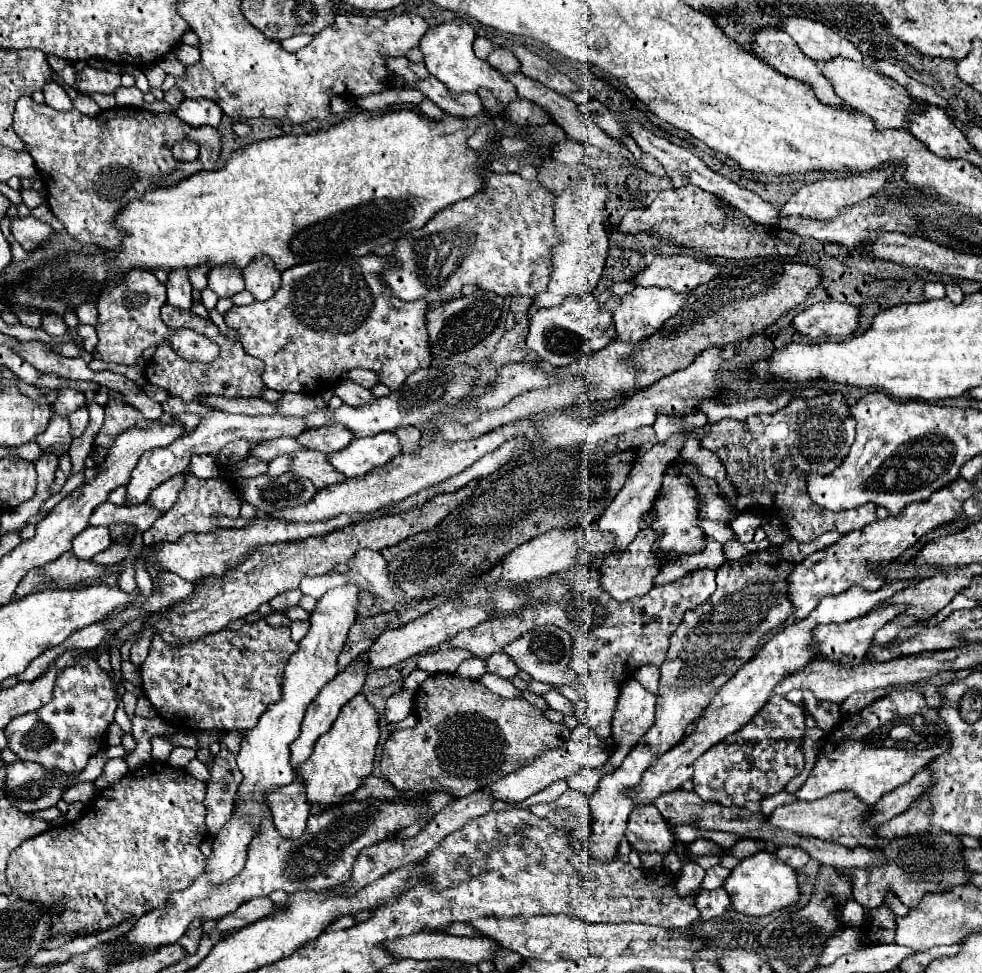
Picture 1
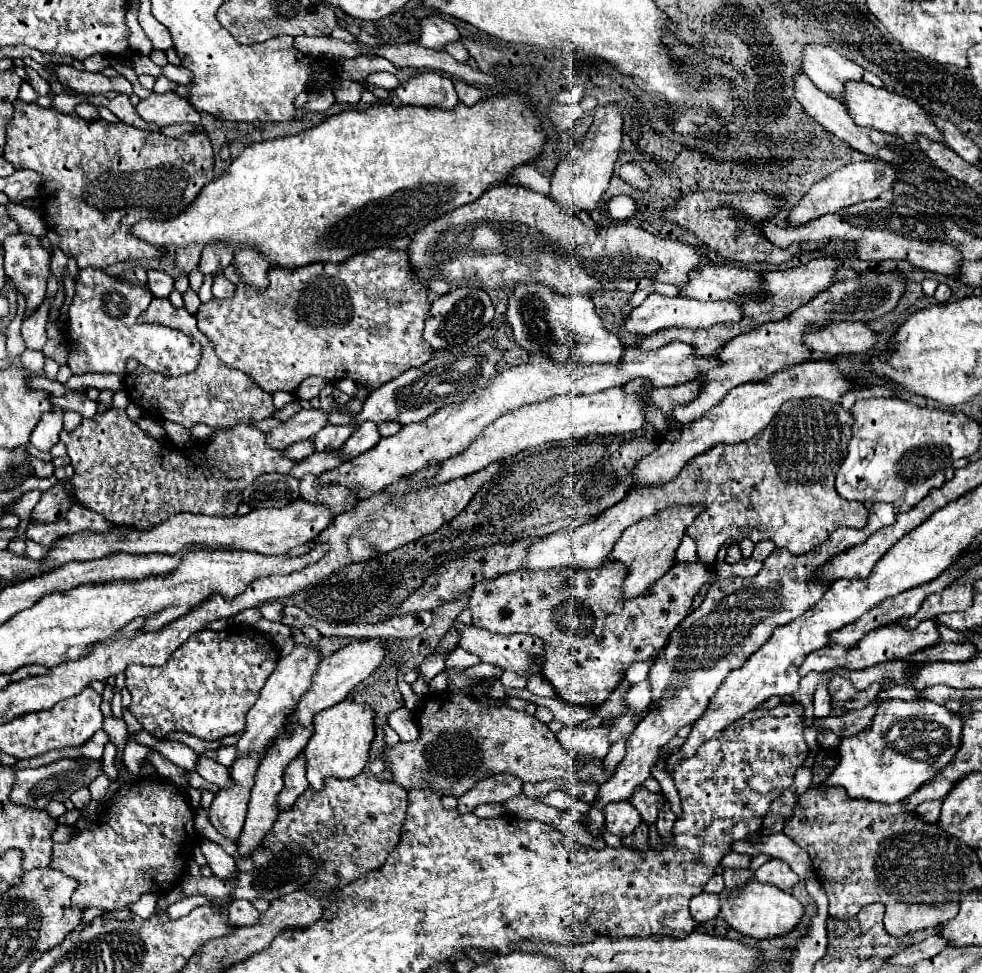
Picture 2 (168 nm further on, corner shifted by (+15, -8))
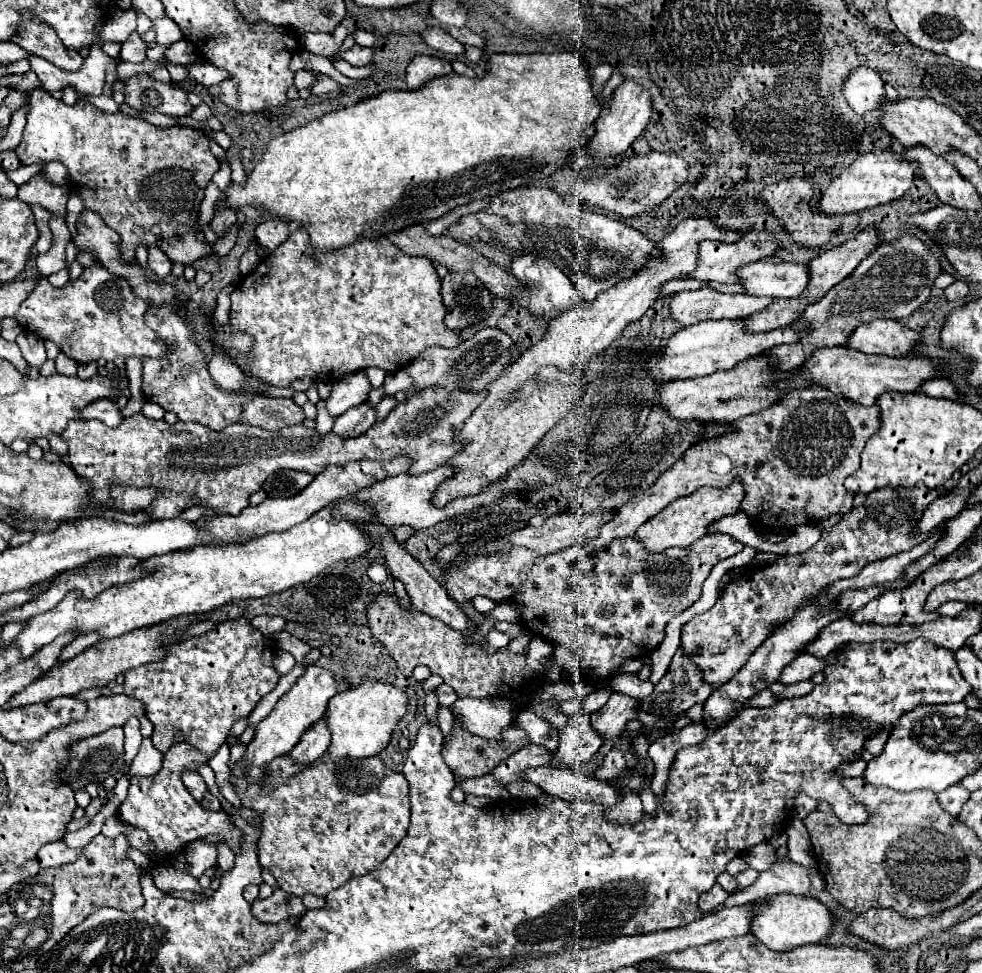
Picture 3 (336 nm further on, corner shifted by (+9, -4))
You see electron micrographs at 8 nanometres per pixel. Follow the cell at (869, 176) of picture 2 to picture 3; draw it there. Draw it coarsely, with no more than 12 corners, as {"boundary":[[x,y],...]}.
{"boundary":[[867,153],[831,181],[823,213],[857,213],[899,199],[917,165]]}

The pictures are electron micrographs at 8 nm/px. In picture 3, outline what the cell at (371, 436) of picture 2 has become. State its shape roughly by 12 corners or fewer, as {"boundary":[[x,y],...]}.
{"boundary":[[383,397],[375,407],[377,421],[385,419],[397,403],[393,397]]}

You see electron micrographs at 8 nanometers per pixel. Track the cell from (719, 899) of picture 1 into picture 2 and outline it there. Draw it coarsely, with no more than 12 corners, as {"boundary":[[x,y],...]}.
{"boundary":[[713,893],[691,899],[691,917],[697,923],[717,917],[721,903]]}

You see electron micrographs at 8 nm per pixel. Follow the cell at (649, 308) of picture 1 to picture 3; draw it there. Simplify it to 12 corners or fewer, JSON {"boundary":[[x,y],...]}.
{"boundary":[[715,289],[671,295],[681,327],[705,319],[743,319],[773,299]]}

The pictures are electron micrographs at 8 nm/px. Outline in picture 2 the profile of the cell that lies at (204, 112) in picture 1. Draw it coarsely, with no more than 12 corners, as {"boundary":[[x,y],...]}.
{"boundary":[[173,91],[151,93],[135,111],[159,127],[199,125],[195,107]]}

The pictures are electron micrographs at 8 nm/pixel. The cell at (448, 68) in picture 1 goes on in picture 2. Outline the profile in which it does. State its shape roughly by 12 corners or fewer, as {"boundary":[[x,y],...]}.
{"boundary":[[439,15],[421,21],[423,47],[441,51],[459,41],[455,25]]}

